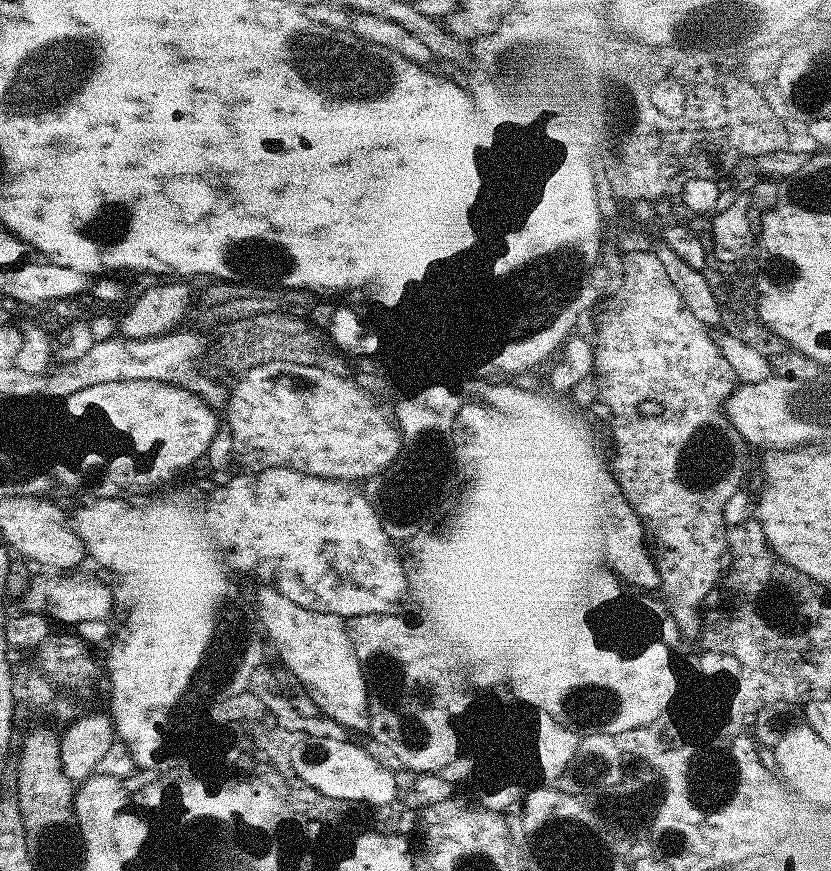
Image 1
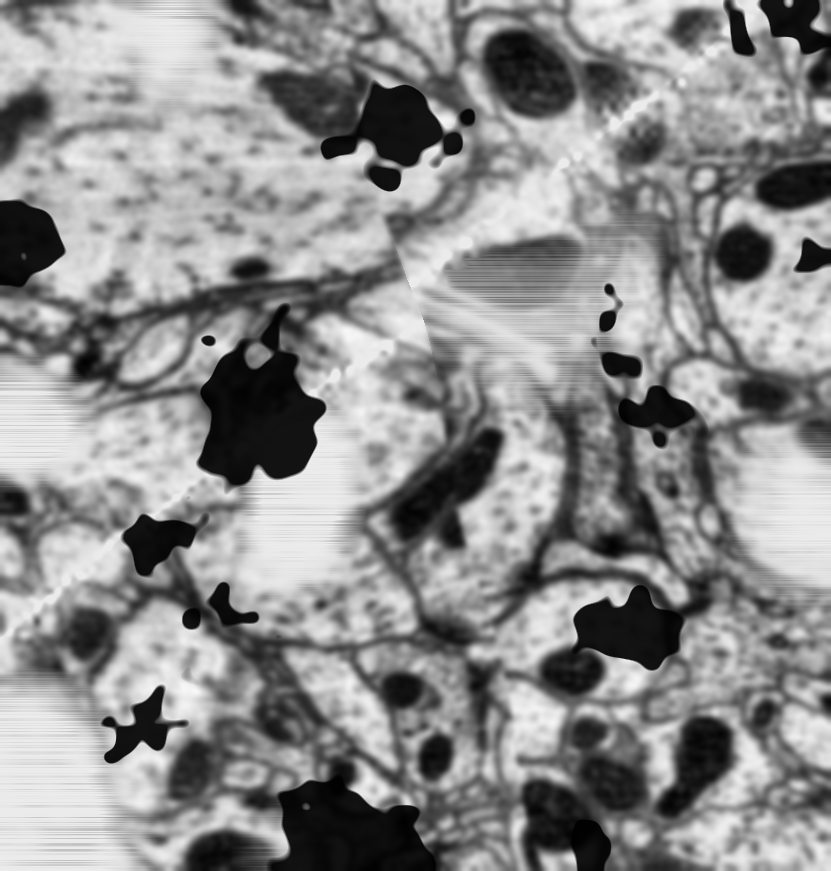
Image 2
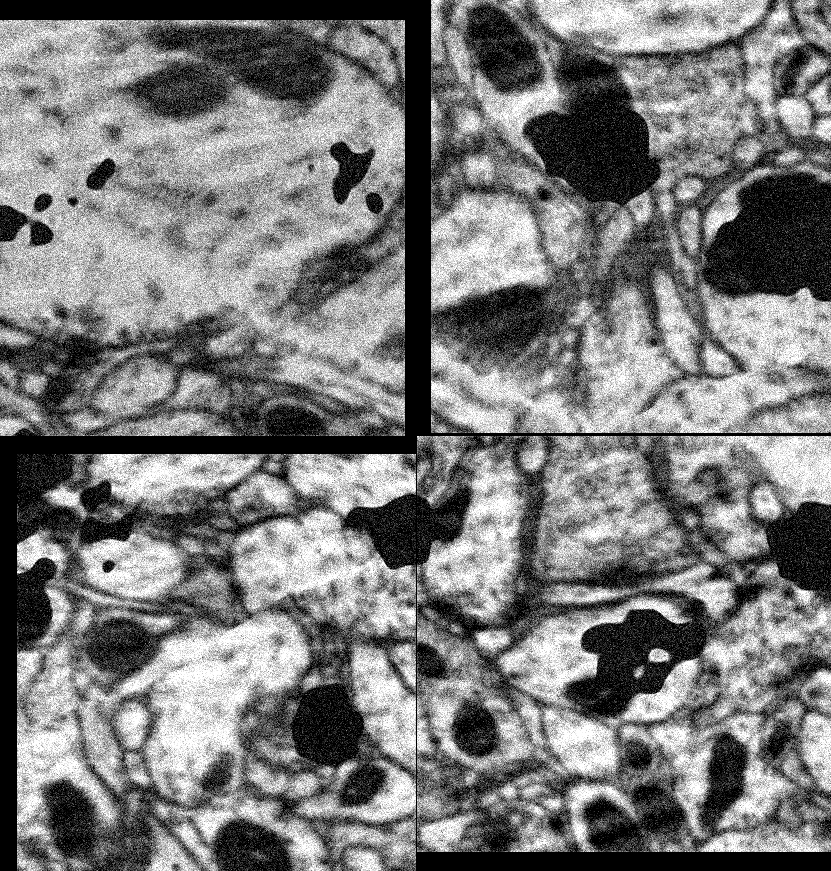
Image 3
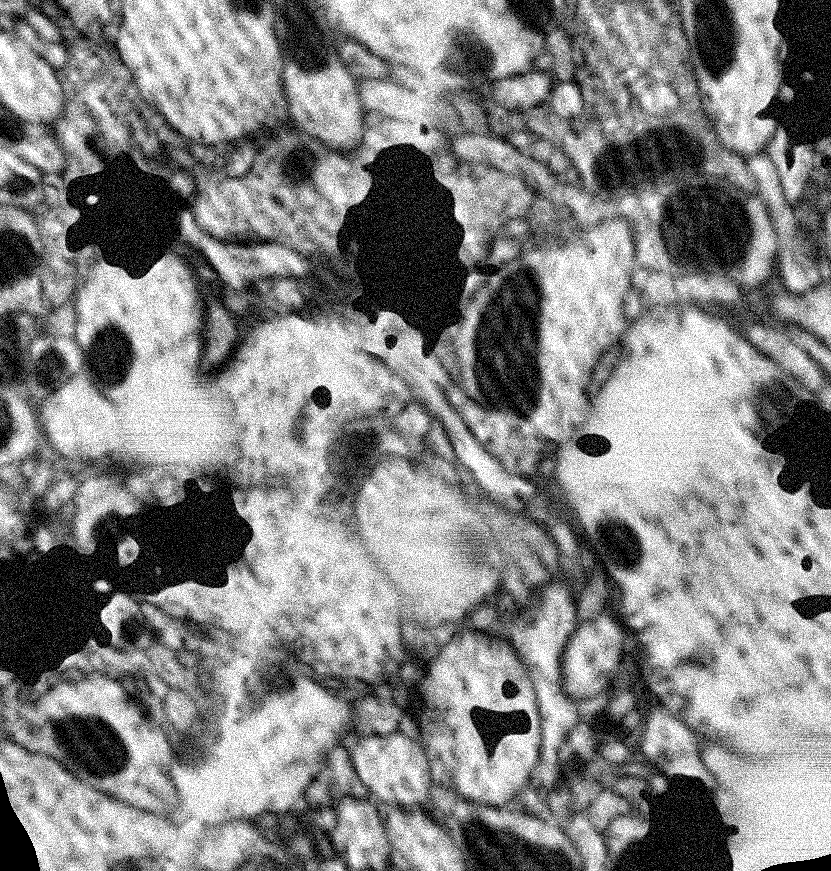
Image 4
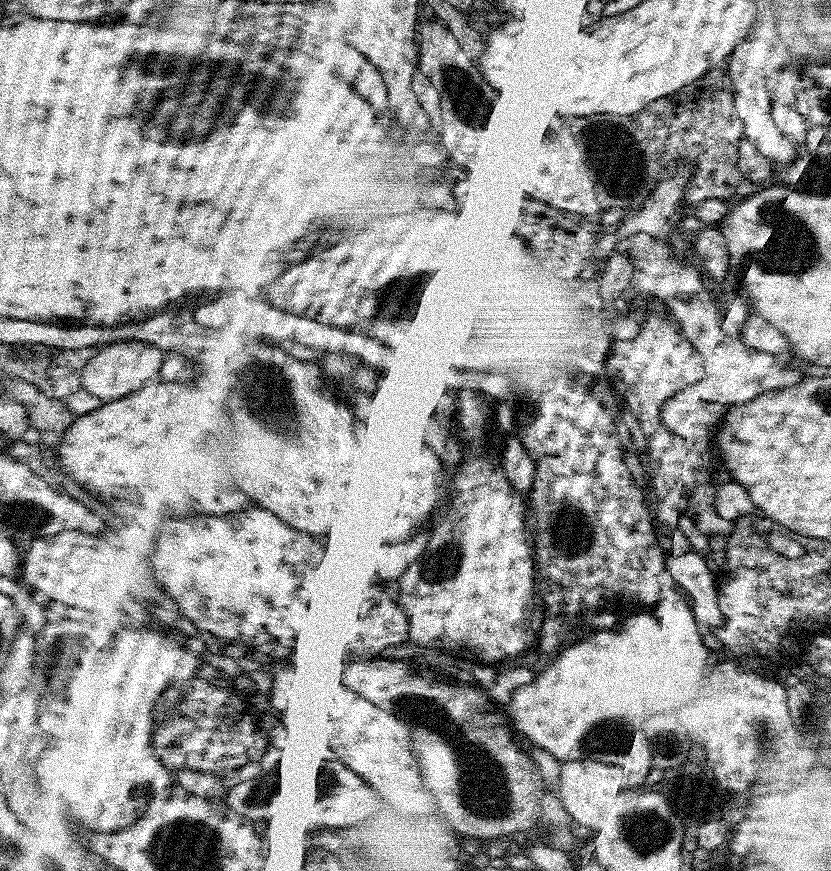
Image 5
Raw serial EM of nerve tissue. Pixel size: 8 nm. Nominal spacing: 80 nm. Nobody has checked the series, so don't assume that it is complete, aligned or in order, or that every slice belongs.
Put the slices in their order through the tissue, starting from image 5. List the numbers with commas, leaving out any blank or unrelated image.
5, 3, 2, 4, 1

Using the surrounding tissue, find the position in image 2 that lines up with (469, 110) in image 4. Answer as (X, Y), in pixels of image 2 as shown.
(699, 261)

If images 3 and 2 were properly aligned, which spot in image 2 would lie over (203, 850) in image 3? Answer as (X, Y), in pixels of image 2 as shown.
(167, 868)

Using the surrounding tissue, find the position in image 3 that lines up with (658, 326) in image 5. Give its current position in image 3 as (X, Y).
(631, 323)

